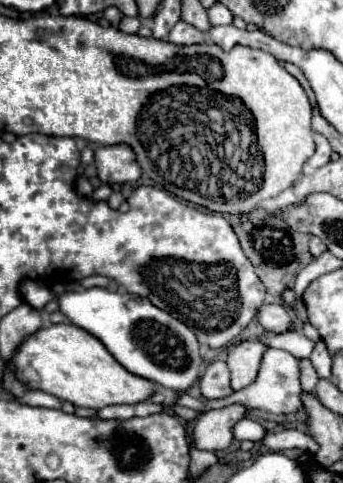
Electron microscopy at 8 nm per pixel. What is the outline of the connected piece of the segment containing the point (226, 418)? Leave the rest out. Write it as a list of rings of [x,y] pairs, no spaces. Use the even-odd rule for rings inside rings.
[[[239,404],[225,406],[219,410],[207,410],[197,420],[197,426],[193,428],[193,444],[199,450],[225,450],[229,448],[233,434],[233,424],[245,416],[245,408]]]

